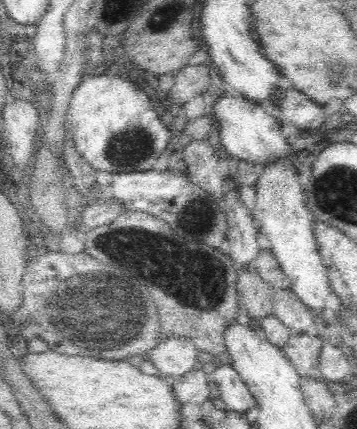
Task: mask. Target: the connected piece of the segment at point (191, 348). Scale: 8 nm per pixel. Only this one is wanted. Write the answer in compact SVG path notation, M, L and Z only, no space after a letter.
M173 337L159 343L144 359L151 361L162 379L172 382L179 378L189 374L188 372L193 371L195 364L197 364L197 354L199 351L195 348L195 345L187 338Z

